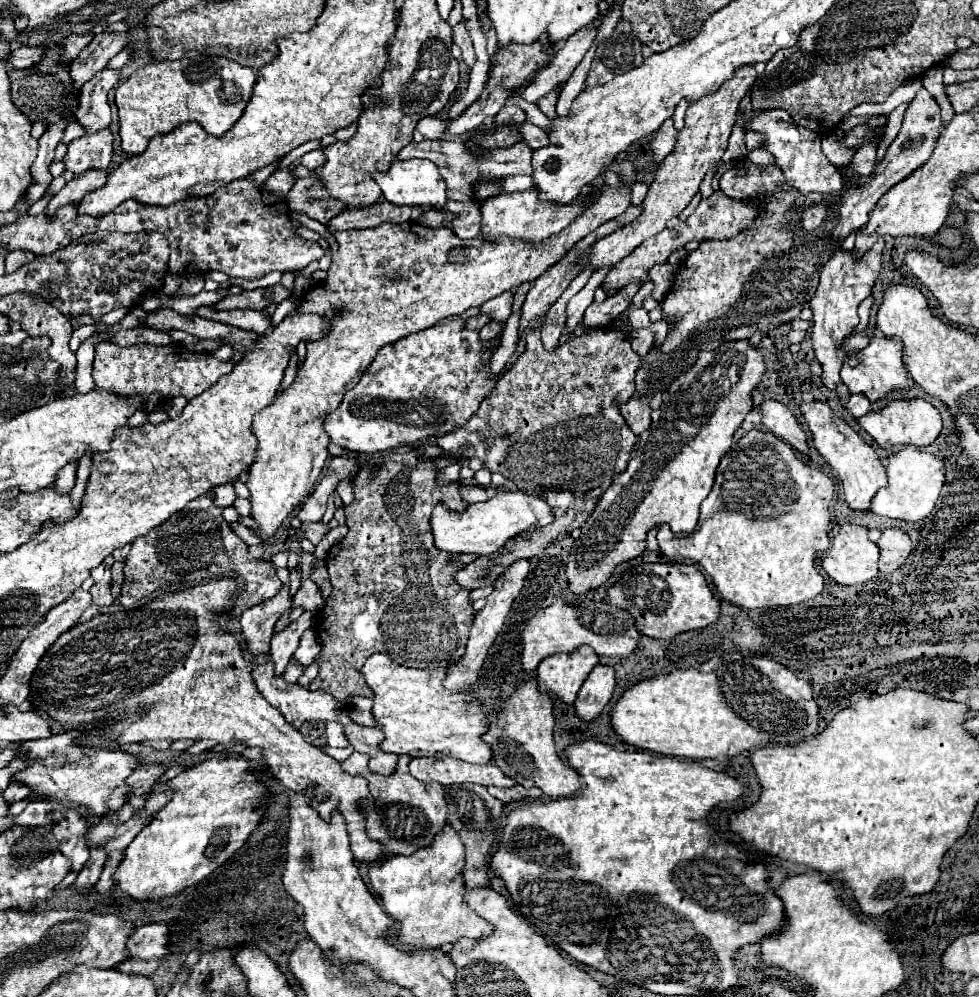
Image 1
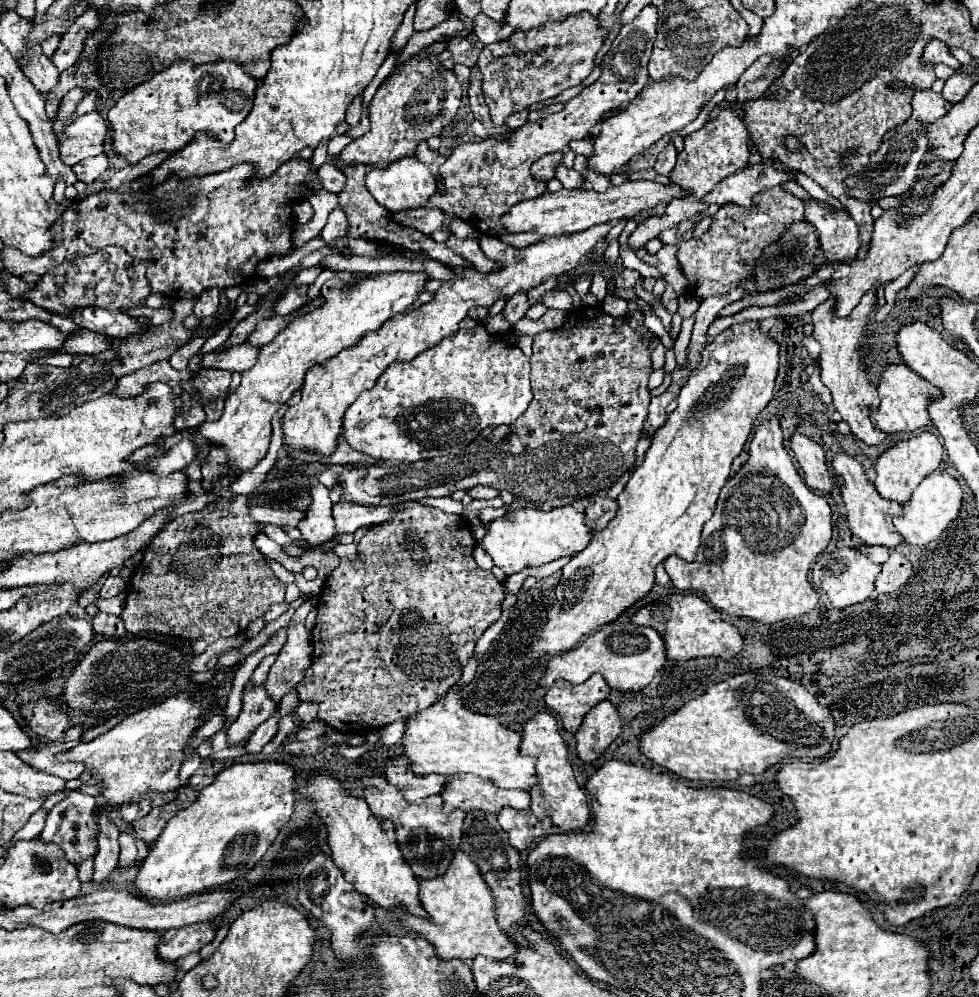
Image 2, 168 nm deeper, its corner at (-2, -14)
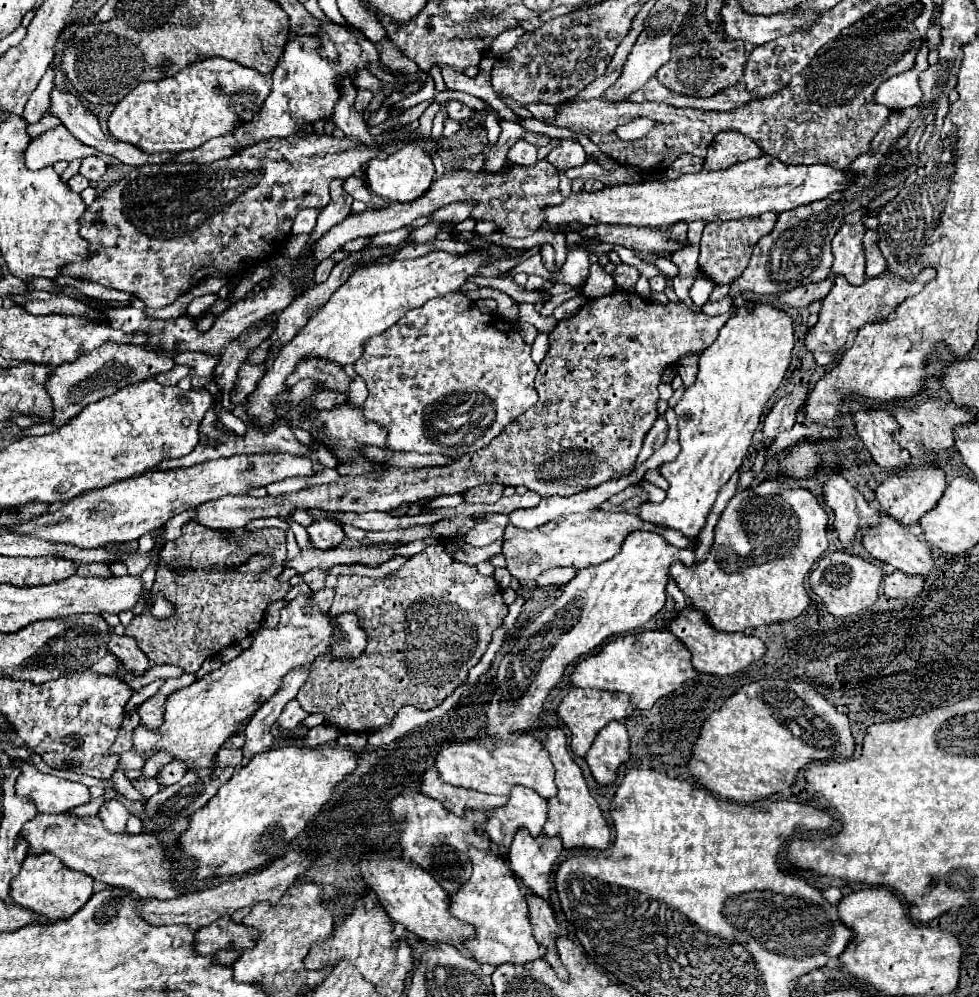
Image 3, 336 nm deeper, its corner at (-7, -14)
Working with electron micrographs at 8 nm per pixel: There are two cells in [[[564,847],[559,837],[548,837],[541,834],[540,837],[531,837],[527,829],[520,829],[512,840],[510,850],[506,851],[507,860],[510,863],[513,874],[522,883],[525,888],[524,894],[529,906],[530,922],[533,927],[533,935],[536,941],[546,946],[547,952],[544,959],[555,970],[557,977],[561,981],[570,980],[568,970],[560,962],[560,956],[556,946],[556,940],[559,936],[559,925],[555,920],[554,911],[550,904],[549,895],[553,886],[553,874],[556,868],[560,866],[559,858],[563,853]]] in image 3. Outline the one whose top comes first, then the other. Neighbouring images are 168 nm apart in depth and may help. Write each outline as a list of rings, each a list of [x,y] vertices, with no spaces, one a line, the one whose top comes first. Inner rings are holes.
[[[520,829],[512,840],[510,850],[506,851],[507,860],[510,863],[513,874],[524,885],[525,890],[531,894],[546,899],[550,902],[551,888],[553,886],[553,874],[560,866],[559,858],[563,853],[564,847],[559,837],[548,837],[541,834],[540,837],[531,837],[527,829]]]
[[[525,890],[526,901],[529,906],[530,922],[533,927],[533,935],[536,941],[546,946],[547,952],[544,959],[555,970],[561,981],[570,980],[568,970],[560,962],[560,956],[556,946],[559,936],[559,925],[555,920],[552,905],[546,899],[533,895]]]

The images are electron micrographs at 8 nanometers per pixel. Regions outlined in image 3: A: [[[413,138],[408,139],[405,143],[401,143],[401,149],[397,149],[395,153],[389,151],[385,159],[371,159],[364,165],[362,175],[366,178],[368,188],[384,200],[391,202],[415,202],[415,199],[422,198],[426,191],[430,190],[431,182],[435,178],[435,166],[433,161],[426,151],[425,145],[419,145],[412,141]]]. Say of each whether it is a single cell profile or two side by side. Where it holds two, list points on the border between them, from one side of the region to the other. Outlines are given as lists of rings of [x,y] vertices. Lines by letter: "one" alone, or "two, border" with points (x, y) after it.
A: one

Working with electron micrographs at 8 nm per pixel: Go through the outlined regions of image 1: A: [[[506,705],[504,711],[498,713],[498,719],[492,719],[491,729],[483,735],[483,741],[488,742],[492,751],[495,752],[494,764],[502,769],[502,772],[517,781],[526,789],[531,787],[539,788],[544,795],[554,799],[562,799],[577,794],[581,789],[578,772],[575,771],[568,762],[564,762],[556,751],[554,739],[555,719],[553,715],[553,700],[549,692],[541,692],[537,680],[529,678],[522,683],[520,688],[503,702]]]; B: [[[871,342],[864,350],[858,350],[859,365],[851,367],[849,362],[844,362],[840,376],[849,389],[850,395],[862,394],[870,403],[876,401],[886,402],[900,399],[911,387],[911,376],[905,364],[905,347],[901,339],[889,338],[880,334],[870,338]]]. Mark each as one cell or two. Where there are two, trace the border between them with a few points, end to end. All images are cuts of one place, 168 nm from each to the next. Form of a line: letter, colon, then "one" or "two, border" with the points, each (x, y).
A: one
B: one

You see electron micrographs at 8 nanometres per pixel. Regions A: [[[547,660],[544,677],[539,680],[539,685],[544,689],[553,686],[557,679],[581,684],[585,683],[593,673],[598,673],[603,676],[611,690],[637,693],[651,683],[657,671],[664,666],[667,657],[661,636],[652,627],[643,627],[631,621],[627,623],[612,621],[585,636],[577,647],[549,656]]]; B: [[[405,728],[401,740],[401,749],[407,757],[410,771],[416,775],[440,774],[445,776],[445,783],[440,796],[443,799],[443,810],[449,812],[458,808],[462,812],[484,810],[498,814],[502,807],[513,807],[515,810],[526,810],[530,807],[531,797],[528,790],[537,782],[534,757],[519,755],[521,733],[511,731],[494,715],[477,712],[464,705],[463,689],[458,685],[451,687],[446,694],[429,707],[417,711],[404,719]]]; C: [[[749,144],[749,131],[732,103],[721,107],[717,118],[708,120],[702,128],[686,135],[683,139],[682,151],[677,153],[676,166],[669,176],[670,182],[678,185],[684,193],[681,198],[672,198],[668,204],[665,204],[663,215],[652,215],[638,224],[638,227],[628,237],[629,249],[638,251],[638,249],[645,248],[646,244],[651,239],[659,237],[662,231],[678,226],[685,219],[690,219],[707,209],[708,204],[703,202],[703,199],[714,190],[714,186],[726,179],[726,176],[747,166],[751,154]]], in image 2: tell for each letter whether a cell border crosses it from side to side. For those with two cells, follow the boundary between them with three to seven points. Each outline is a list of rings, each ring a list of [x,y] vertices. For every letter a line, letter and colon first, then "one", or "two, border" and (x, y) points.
A: one
B: two, border (446, 777), (458, 773), (471, 773), (491, 781), (498, 787), (527, 790)
C: one

